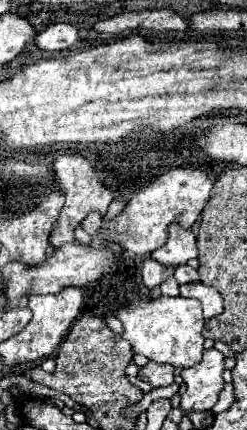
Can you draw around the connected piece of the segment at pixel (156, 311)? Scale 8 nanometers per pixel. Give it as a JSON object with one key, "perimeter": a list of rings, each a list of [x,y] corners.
{"perimeter":[[[156,297],[156,299],[130,299],[114,307],[116,317],[124,325],[124,339],[130,341],[132,351],[156,363],[170,363],[174,367],[192,367],[202,359],[202,331],[204,317],[196,299],[186,297]]]}

